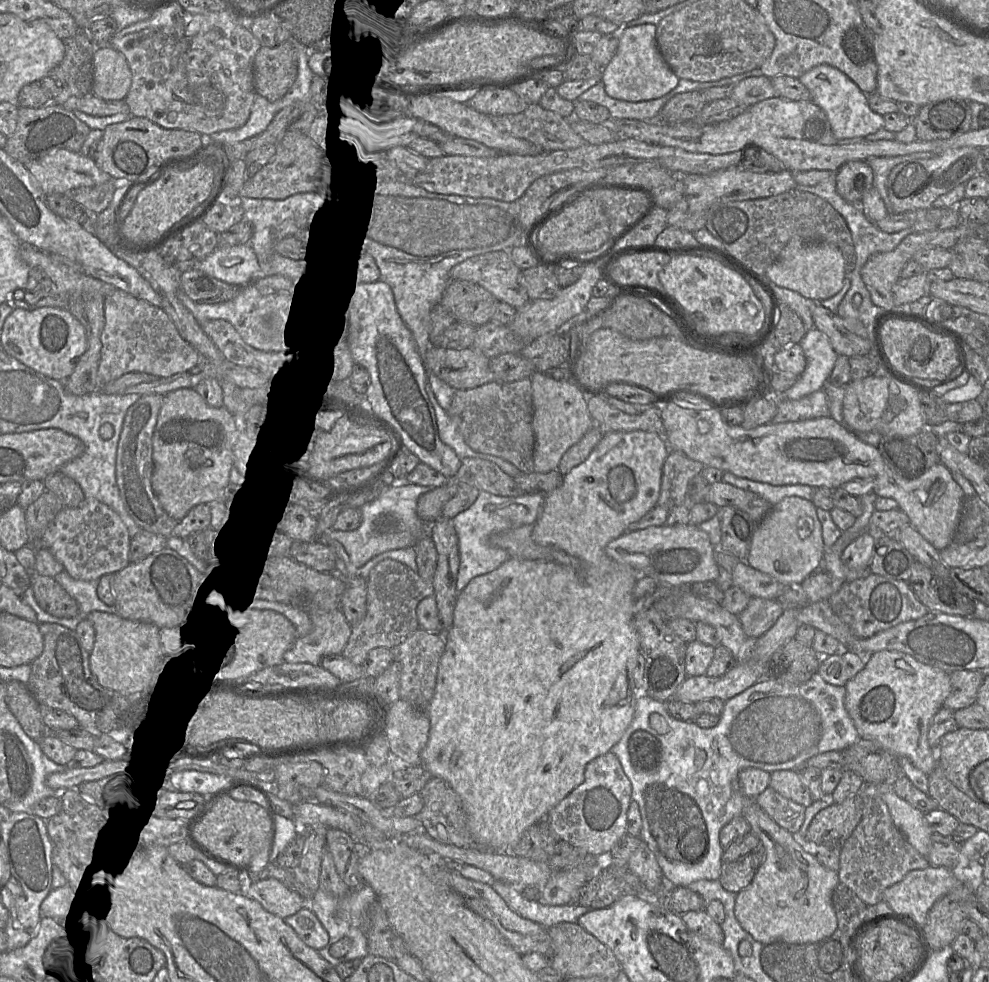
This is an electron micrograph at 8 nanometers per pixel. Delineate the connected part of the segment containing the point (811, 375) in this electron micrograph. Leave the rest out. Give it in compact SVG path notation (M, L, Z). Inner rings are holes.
M816 327L807 331L799 344L806 358L806 368L792 387L782 395L773 395L777 399L798 400L823 389L838 359L828 336Z

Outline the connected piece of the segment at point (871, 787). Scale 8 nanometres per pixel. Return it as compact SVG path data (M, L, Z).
M866 784L860 792L863 800L861 821L839 850L839 881L851 889L867 906L883 900L884 891L900 882L913 870L930 866L895 826L887 804L879 795L877 784Z

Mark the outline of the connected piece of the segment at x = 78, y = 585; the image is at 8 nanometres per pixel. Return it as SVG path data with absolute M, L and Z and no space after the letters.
M65 570L56 575L53 579L77 601L80 614L84 617L94 611L109 614L116 613L116 609L113 606L106 605L98 597L97 586L99 584L99 580L77 580L72 578Z

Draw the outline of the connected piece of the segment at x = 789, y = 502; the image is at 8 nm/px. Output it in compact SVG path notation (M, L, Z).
M791 496L772 506L770 512L756 524L751 548L745 560L754 569L771 576L786 587L797 587L809 575L820 570L825 550L817 507L811 500Z

